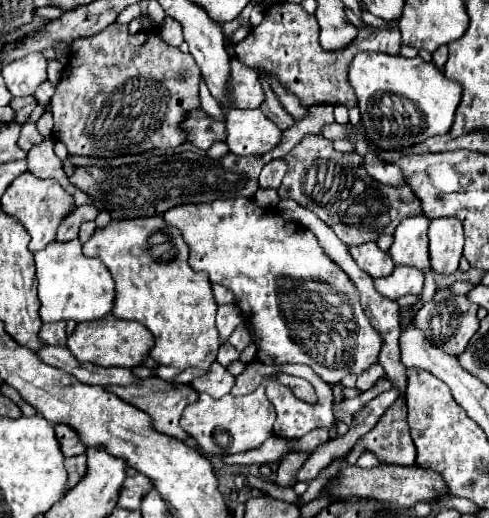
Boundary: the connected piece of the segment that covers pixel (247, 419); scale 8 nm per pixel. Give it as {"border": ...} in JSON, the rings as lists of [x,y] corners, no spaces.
{"border":[[[261,384],[255,393],[243,397],[225,395],[221,399],[213,399],[211,395],[203,393],[197,403],[185,409],[181,427],[199,443],[203,453],[227,457],[233,453],[259,447],[265,439],[273,435],[273,421],[275,421],[275,409],[271,407],[265,395],[264,384]]]}

